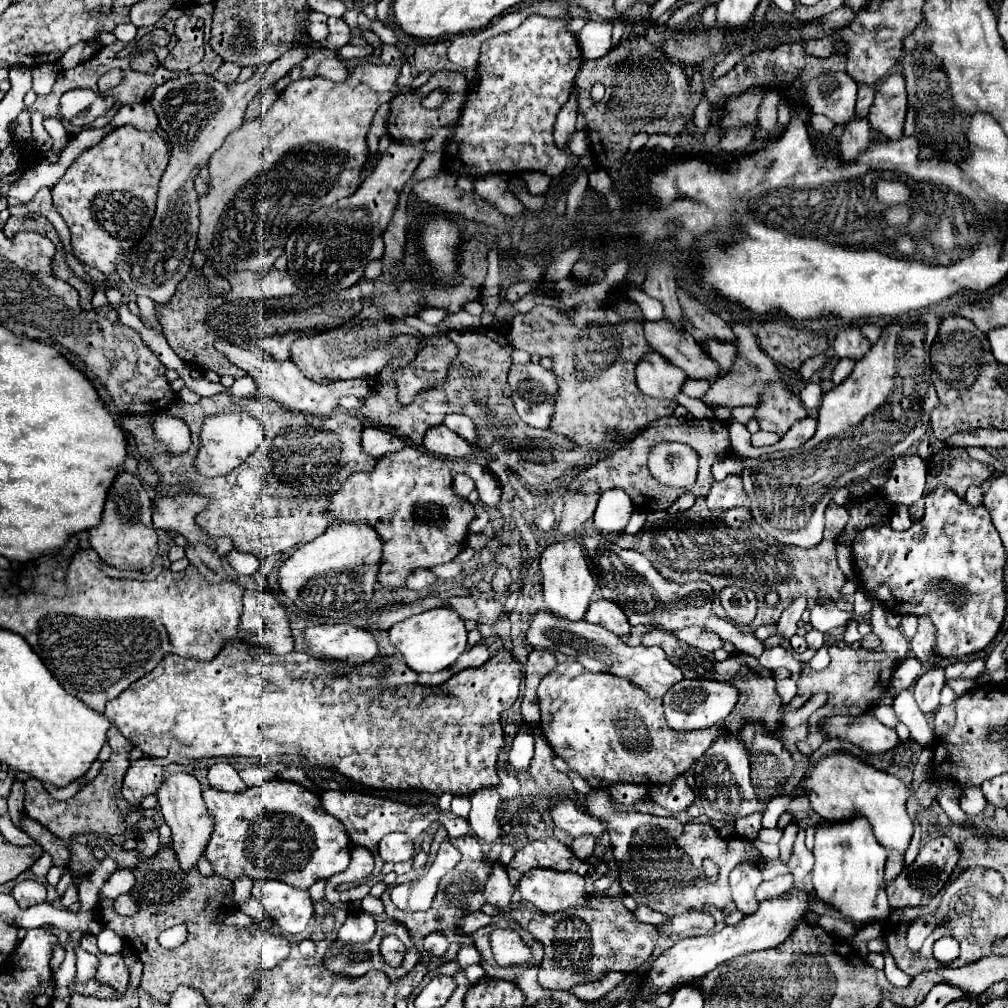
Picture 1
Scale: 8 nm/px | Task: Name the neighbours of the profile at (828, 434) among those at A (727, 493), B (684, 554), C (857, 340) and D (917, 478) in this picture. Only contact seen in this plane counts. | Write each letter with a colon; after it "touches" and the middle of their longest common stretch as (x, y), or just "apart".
A: touches (742, 482)
B: touches (785, 543)
C: touches (863, 357)
D: touches (900, 456)

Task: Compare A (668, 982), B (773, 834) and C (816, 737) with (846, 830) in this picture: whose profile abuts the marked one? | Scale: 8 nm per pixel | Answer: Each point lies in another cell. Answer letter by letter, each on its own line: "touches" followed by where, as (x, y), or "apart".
A: touches (816, 894)
B: apart
C: apart

